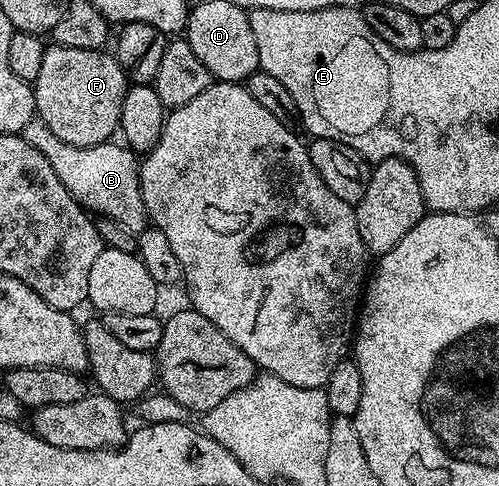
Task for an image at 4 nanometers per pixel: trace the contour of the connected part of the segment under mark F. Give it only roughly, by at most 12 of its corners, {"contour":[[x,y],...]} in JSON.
{"contour":[[47,47],[37,119],[91,148],[119,131],[128,77],[106,50]]}

